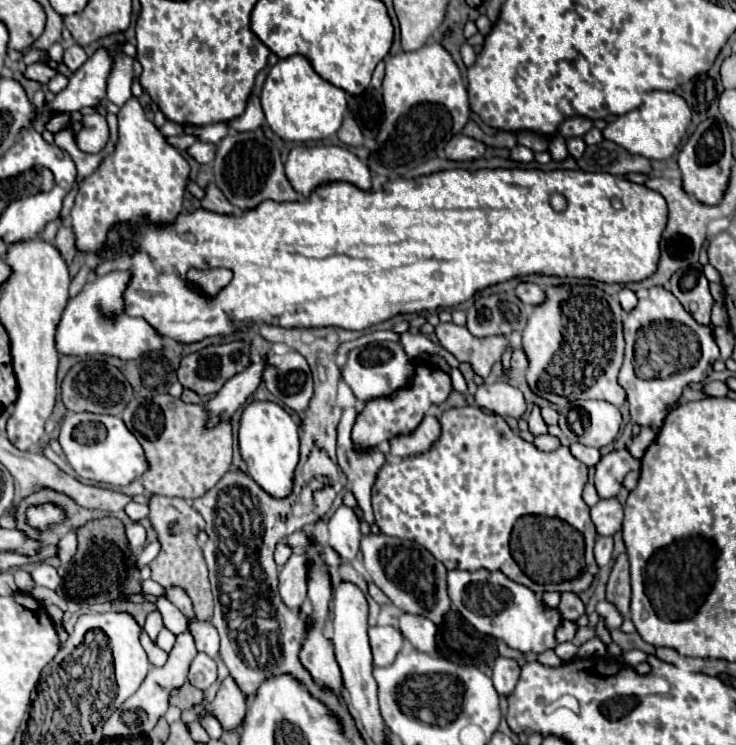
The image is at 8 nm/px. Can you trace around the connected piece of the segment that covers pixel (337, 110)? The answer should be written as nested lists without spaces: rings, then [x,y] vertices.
[[[289,56],[281,62],[277,62],[265,80],[263,92],[261,92],[261,106],[265,112],[265,122],[267,126],[285,142],[309,142],[309,140],[325,140],[329,136],[333,136],[343,122],[343,114],[348,110],[347,94],[341,88],[329,84],[327,80],[323,80],[311,66],[311,62],[305,56]]]

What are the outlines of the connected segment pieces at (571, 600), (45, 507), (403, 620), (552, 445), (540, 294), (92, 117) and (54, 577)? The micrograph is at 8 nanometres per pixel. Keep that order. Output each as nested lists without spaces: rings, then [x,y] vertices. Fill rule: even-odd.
[[[565,592],[561,596],[561,604],[559,604],[561,616],[565,620],[579,620],[585,614],[585,604],[581,602],[581,598],[573,592]]]
[[[43,502],[39,506],[29,506],[25,520],[33,530],[45,532],[55,524],[63,524],[67,520],[67,512],[55,502]]]
[[[401,614],[399,628],[401,628],[401,634],[405,636],[405,640],[409,640],[415,650],[427,652],[427,654],[437,654],[437,642],[435,642],[437,626],[433,622],[429,622],[427,618],[421,618],[421,616]]]
[[[545,434],[545,436],[537,436],[535,442],[533,442],[539,450],[557,450],[561,446],[559,438],[551,436],[551,434]]]
[[[519,282],[517,288],[515,288],[515,294],[519,296],[521,302],[533,304],[533,306],[535,306],[535,304],[541,304],[541,302],[545,300],[543,288],[539,288],[539,286],[533,284],[533,282]]]
[[[93,112],[93,114],[85,114],[81,118],[81,130],[75,134],[75,142],[79,146],[79,150],[89,152],[89,154],[97,154],[105,148],[105,144],[109,142],[109,128],[107,128],[107,120]]]
[[[39,564],[39,566],[35,566],[33,570],[31,570],[31,576],[33,576],[33,580],[39,584],[39,586],[47,586],[47,588],[51,588],[51,590],[55,590],[59,584],[61,584],[61,576],[57,574],[57,570],[53,568],[53,566],[49,566],[49,564]]]

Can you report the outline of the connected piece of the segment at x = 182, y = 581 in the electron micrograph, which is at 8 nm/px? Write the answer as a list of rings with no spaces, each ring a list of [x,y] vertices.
[[[153,496],[149,502],[151,514],[149,520],[159,536],[161,552],[151,562],[151,578],[159,582],[163,588],[167,586],[183,586],[193,600],[195,616],[199,620],[211,620],[213,616],[213,596],[207,578],[207,566],[197,544],[197,532],[205,528],[205,520],[201,514],[191,506],[191,502],[183,498],[169,498],[169,496]]]

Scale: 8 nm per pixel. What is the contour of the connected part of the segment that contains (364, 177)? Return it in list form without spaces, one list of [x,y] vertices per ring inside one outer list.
[[[297,146],[289,152],[289,158],[285,162],[285,174],[291,182],[291,186],[303,196],[309,198],[309,194],[323,184],[329,182],[349,182],[357,186],[359,190],[371,190],[371,170],[367,164],[363,164],[353,152],[341,146]]]

